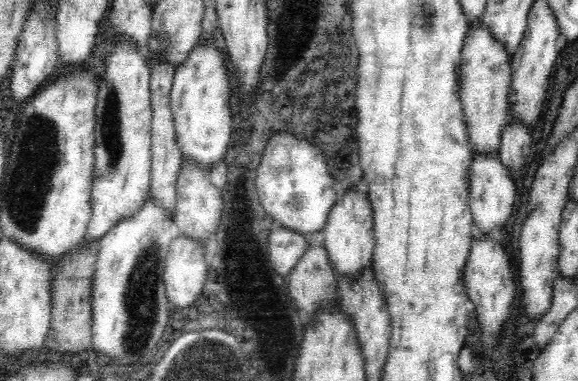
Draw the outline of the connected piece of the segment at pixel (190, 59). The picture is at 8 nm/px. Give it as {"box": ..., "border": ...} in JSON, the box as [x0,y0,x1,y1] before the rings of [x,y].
{"box":[170,42,233,170],"border":[[[197,42],[195,48],[177,65],[172,90],[170,91],[170,106],[174,113],[174,126],[179,149],[184,160],[194,161],[202,168],[209,170],[213,163],[227,155],[227,146],[233,131],[233,117],[229,108],[231,85],[223,55],[211,43]]]}

